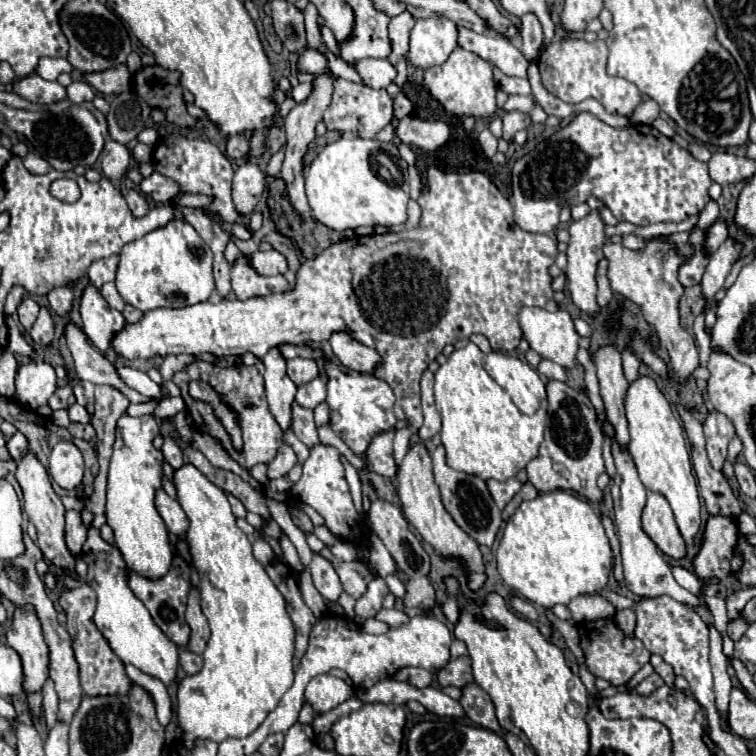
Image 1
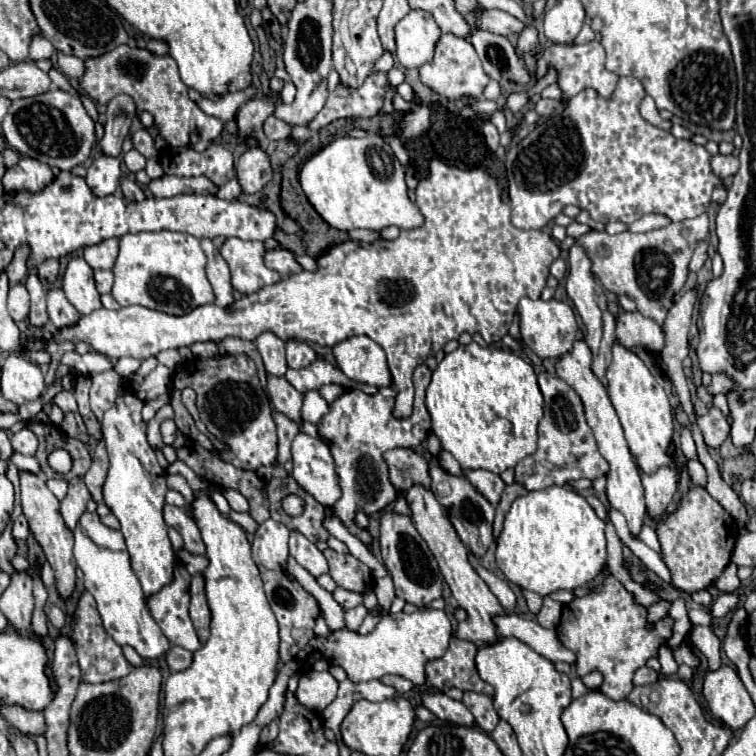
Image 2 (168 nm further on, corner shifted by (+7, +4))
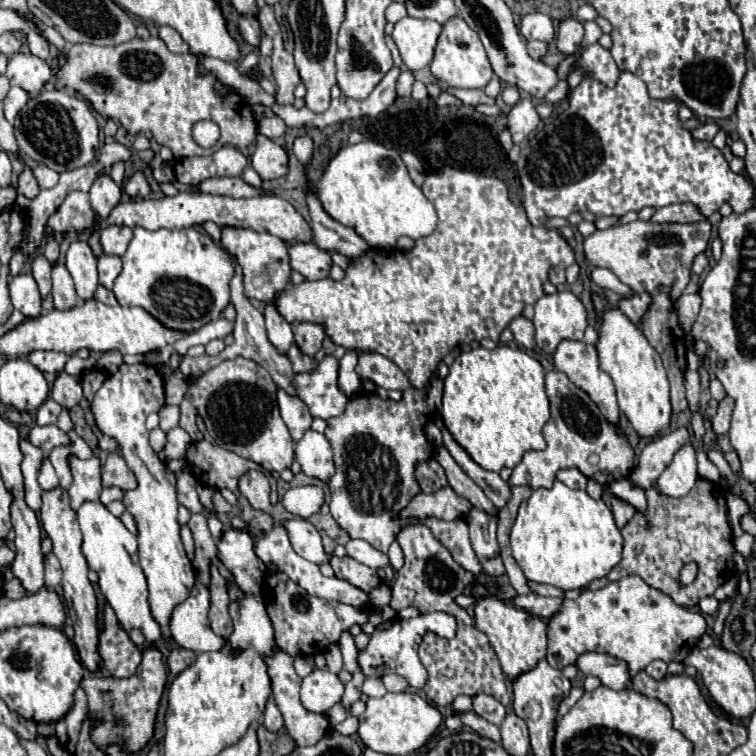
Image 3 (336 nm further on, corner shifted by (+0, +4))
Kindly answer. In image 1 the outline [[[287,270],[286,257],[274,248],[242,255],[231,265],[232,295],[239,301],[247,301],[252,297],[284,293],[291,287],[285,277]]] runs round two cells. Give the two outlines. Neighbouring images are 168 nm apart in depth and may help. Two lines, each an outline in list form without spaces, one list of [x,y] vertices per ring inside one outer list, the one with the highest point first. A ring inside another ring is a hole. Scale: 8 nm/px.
[[[274,248],[269,251],[256,251],[247,257],[249,265],[258,275],[274,276],[285,274],[288,270],[286,257]]]
[[[246,255],[240,256],[231,265],[231,292],[239,301],[252,297],[267,297],[273,293],[284,293],[290,290],[285,274],[274,276],[258,275],[249,265]]]

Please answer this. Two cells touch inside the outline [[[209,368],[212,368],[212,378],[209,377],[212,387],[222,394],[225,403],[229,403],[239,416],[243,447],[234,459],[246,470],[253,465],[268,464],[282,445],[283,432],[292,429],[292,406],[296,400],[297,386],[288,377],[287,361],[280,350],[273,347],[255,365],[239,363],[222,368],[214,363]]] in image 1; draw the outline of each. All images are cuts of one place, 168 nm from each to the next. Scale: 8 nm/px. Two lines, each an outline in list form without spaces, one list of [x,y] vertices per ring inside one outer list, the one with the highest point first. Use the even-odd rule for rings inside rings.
[[[276,347],[261,360],[264,368],[265,391],[270,412],[282,431],[292,429],[292,406],[296,400],[297,386],[287,374],[285,361]]]
[[[262,362],[249,366],[239,363],[228,368],[217,367],[214,363],[210,364],[209,368],[212,368],[212,378],[209,377],[212,387],[218,394],[222,394],[225,403],[229,403],[239,416],[243,447],[240,448],[238,457],[234,457],[234,459],[246,470],[250,470],[253,465],[268,464],[273,457],[276,457],[278,449],[282,445],[283,431],[270,412]]]

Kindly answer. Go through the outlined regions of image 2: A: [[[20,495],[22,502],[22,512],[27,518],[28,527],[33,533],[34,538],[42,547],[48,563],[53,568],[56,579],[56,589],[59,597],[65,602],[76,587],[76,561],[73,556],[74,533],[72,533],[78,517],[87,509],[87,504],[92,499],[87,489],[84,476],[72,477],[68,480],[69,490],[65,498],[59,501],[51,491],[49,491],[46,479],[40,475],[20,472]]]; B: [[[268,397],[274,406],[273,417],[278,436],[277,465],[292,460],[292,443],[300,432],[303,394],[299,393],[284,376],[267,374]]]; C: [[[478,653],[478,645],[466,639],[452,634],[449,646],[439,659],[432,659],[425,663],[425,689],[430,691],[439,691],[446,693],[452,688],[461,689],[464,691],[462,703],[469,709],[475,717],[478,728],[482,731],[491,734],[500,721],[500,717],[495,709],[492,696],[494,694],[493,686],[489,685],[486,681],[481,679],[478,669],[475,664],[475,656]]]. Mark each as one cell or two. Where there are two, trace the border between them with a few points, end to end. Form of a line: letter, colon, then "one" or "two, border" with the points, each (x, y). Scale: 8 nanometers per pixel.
A: two, border (60, 501), (60, 515), (71, 530)
B: two, border (274, 410), (283, 412), (299, 424)
C: two, border (464, 692), (473, 690), (491, 697)

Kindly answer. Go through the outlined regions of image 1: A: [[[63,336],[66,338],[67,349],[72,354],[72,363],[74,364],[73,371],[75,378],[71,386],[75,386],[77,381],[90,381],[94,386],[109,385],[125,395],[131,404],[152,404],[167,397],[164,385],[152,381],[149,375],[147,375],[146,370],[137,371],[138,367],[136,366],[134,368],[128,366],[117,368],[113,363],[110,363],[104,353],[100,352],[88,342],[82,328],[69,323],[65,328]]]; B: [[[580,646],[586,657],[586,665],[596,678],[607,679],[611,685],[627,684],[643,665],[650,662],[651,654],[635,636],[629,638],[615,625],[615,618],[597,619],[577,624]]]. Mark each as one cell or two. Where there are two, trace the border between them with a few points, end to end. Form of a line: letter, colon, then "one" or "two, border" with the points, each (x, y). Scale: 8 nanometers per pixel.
A: two, border (117, 368), (119, 376), (129, 386), (149, 396), (154, 402)
B: one

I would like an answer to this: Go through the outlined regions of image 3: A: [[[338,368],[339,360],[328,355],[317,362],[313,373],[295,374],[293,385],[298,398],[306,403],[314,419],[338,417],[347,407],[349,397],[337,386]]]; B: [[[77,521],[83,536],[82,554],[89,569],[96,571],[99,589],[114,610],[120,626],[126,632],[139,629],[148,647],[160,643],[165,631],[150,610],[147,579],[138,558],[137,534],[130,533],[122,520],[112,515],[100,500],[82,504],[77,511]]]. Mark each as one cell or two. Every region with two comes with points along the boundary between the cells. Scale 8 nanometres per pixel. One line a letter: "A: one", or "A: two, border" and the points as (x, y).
A: one
B: one

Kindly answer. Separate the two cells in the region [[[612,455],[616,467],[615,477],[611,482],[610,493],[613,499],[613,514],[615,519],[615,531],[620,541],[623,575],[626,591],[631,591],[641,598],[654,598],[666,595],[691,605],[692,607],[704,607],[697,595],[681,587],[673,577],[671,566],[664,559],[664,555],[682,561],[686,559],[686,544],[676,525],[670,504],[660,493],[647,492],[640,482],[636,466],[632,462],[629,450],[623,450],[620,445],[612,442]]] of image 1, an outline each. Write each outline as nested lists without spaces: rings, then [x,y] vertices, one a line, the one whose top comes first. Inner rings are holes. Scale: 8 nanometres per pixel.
[[[612,442],[612,455],[616,467],[615,477],[612,479],[610,488],[614,502],[613,514],[615,514],[615,519],[613,523],[616,527],[617,538],[620,541],[621,562],[624,571],[623,580],[626,584],[626,591],[629,590],[641,598],[654,598],[666,595],[676,599],[676,601],[680,601],[680,603],[691,605],[694,608],[704,607],[705,602],[678,584],[676,578],[672,575],[671,566],[664,559],[662,551],[656,547],[656,544],[652,542],[652,539],[641,528],[641,515],[647,501],[647,489],[640,482],[629,450],[623,450],[620,445]]]
[[[647,492],[647,501],[641,515],[641,528],[663,555],[676,561],[686,559],[687,543],[676,525],[670,504],[660,493]]]

